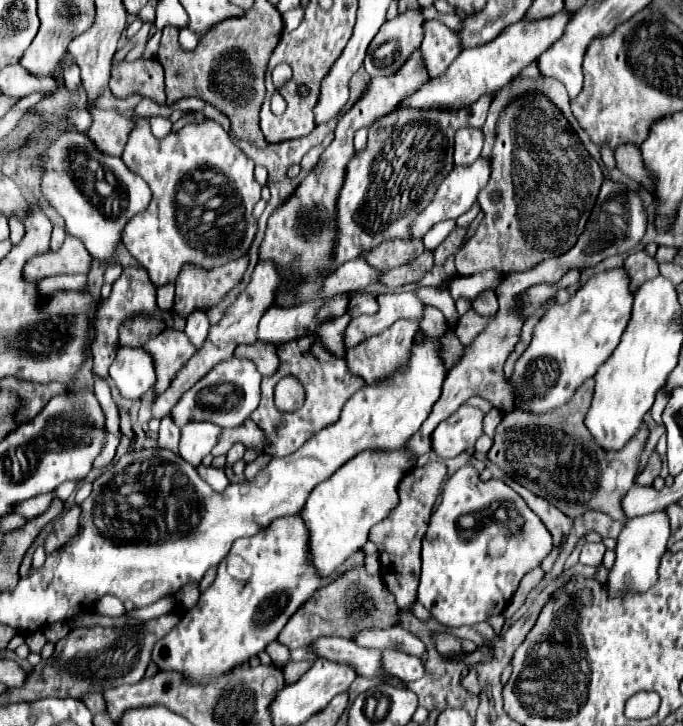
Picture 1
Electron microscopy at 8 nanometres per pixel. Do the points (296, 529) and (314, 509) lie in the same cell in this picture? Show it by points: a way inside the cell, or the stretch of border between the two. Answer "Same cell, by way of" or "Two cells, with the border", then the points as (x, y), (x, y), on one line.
Two cells, with the border (301, 511), (303, 520), (305, 520), (307, 528), (310, 530), (310, 561), (314, 563), (315, 568), (322, 575), (327, 575)

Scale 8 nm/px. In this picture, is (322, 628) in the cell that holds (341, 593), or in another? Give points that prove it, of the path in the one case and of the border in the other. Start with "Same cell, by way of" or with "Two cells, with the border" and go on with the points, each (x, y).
Same cell, by way of (332, 611)

